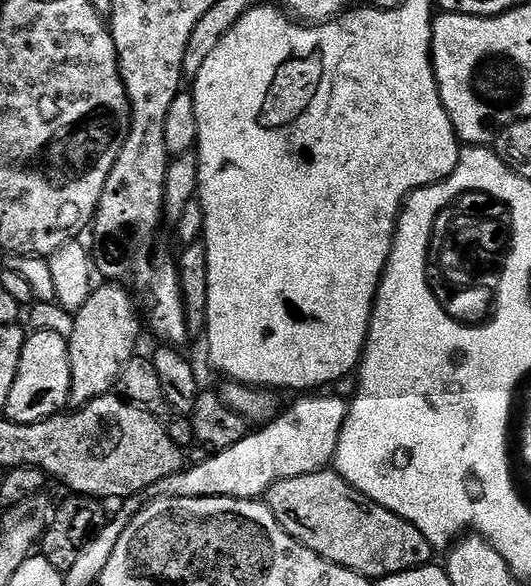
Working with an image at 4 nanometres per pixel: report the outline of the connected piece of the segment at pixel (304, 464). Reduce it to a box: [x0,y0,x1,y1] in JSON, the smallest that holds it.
[150,393,348,500]

